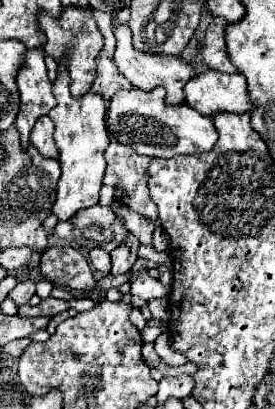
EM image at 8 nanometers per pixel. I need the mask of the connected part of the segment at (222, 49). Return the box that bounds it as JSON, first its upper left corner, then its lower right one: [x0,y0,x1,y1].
[202,18,236,74]

